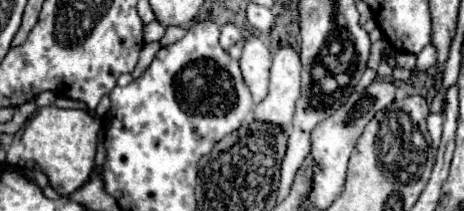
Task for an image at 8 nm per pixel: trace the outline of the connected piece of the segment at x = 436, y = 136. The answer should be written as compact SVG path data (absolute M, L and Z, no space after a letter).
M430 114L430 116L428 116L428 130L430 130L430 136L432 136L434 148L438 148L438 144L440 144L440 136L442 136L442 122L444 122L444 118L442 118L440 114Z

